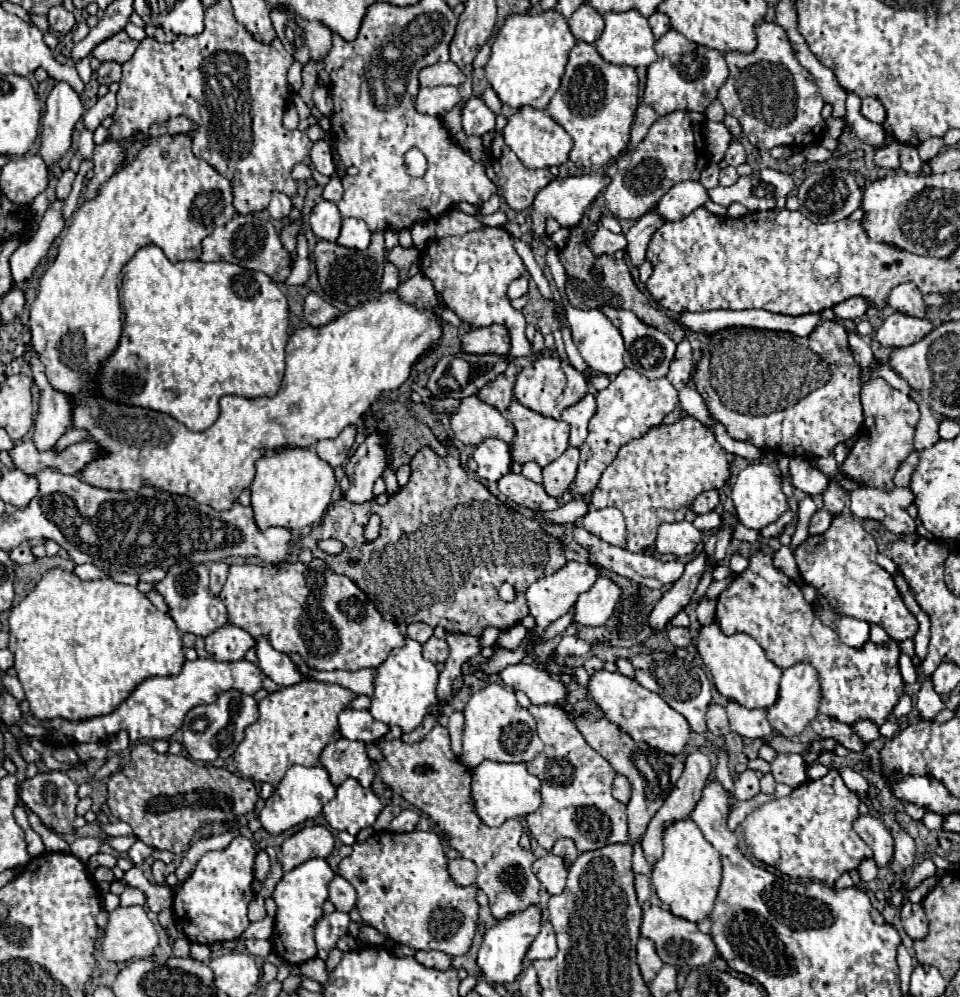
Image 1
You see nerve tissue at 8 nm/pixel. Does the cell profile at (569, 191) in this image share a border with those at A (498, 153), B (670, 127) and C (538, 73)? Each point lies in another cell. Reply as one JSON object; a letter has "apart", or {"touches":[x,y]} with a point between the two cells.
{"A":{"touches":[537,192]},"B":{"touches":[608,181]},"C":"apart"}

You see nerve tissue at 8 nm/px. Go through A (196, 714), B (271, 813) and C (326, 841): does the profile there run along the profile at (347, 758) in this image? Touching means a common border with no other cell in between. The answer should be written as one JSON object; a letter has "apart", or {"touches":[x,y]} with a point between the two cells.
{"A":"apart","B":{"touches":[327,775]},"C":"apart"}

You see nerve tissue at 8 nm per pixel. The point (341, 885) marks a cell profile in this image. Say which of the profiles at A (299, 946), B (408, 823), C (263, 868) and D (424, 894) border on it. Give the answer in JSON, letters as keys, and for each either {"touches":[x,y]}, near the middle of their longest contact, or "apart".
{"A":{"touches":[328,887]},"B":"apart","C":"apart","D":{"touches":[351,885]}}

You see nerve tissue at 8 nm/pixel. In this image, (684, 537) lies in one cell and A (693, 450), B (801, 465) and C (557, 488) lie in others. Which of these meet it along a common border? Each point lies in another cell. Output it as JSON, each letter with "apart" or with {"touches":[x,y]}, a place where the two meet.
{"A":{"touches":[660,525]},"B":"apart","C":"apart"}

